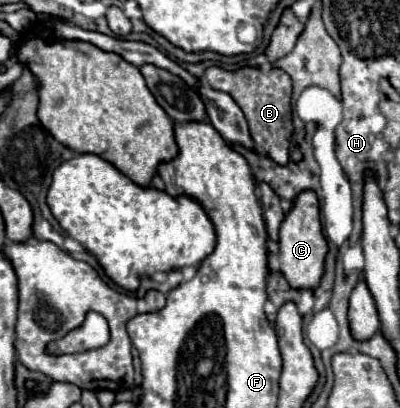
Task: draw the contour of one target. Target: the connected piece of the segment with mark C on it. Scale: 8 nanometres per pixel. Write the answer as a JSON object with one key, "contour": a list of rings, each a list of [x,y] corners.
{"contour":[[[304,191],[296,197],[292,211],[280,225],[278,243],[280,243],[280,273],[294,289],[314,291],[320,285],[320,277],[324,275],[324,259],[328,253],[328,243],[320,223],[320,205],[314,191]]]}

